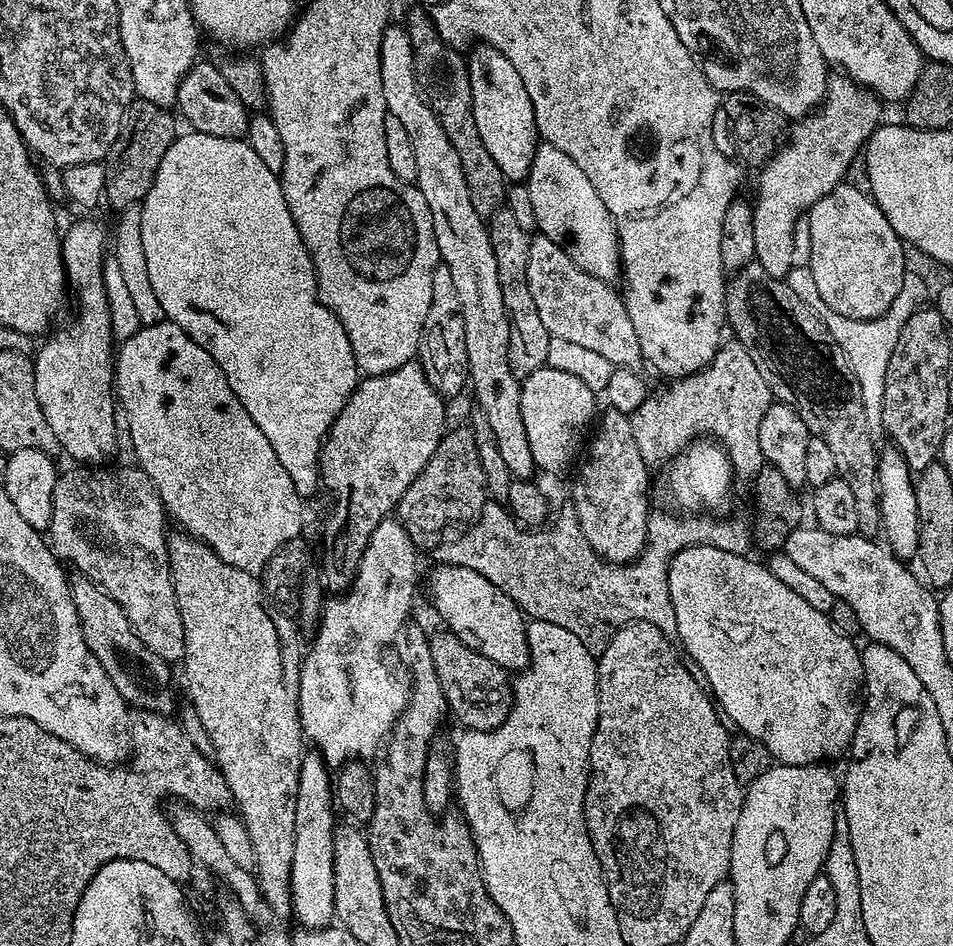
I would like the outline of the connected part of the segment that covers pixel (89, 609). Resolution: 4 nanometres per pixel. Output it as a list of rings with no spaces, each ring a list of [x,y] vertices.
[[[73,575],[70,580],[74,610],[78,614],[78,622],[82,626],[82,638],[86,638],[86,646],[102,662],[102,670],[110,674],[110,682],[118,686],[118,694],[133,709],[154,712],[157,717],[168,718],[177,711],[176,692],[171,688],[172,672],[169,661],[163,660],[154,650],[150,650],[138,638],[132,629],[132,623],[126,618],[122,606],[106,594],[88,576]]]

